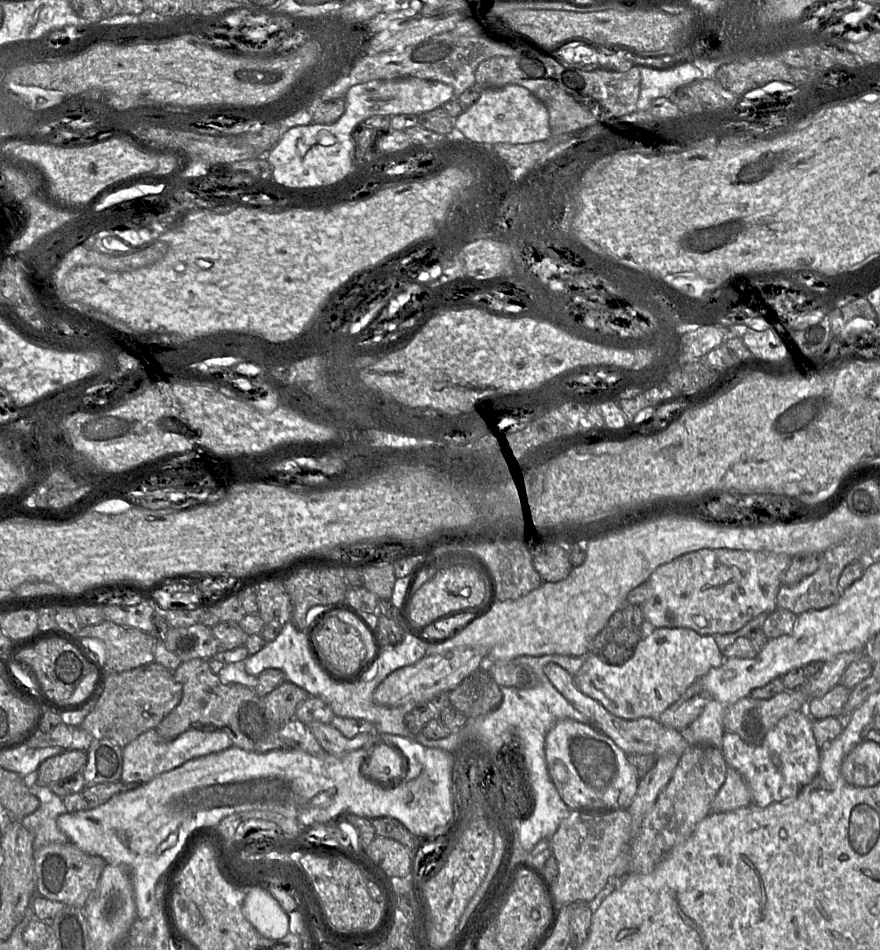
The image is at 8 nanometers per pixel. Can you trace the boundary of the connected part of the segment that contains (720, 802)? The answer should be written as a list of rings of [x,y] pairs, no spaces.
[[[727,767],[726,779],[713,799],[711,813],[723,813],[748,806],[752,803],[750,791],[743,777]]]

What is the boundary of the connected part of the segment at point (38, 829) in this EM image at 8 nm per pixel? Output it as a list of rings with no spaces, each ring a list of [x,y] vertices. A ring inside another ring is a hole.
[[[38,782],[28,788],[40,803],[35,812],[20,820],[33,834],[33,851],[49,843],[60,844],[69,841],[57,826],[57,818],[67,812],[63,799]]]

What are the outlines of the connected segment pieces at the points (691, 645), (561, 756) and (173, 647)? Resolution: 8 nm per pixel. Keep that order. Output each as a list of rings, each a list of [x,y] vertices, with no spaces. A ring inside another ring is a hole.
[[[654,628],[648,629],[632,656],[622,665],[607,664],[600,654],[586,655],[574,680],[582,693],[617,717],[626,720],[658,718],[694,682],[723,662],[714,636],[700,635],[689,628]]]
[[[561,720],[547,733],[545,757],[548,774],[560,797],[572,811],[627,810],[638,788],[639,778],[628,762],[627,754],[591,724]]]
[[[200,622],[189,627],[170,627],[165,646],[182,662],[213,658],[220,651],[220,642],[212,629]]]

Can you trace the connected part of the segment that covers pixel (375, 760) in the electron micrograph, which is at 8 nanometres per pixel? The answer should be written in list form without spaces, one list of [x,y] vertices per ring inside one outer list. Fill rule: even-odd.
[[[379,741],[373,745],[368,764],[363,764],[362,774],[366,779],[391,783],[406,773],[407,759],[396,746],[387,746]]]

